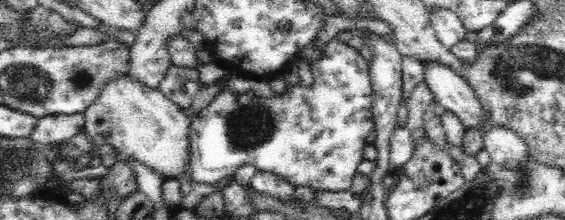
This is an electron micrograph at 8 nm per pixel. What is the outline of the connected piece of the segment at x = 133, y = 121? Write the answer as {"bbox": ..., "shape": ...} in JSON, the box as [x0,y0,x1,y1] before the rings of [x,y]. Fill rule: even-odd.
{"bbox":[83,74,191,180],"shape":[[[122,74],[113,81],[106,82],[100,98],[83,113],[86,115],[84,133],[95,150],[102,144],[111,144],[119,150],[122,157],[130,157],[152,171],[162,175],[163,180],[178,179],[181,174],[189,173],[189,130],[191,118],[160,90],[134,81],[129,75]]]}

